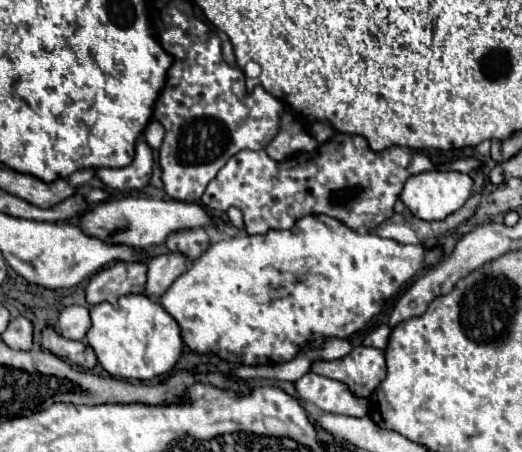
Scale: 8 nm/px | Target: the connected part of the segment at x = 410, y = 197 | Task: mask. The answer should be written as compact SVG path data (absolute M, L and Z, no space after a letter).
M431 170L409 178L409 182L405 182L405 188L401 192L401 200L421 220L443 220L445 216L453 214L467 202L471 190L473 190L473 180L467 174Z

